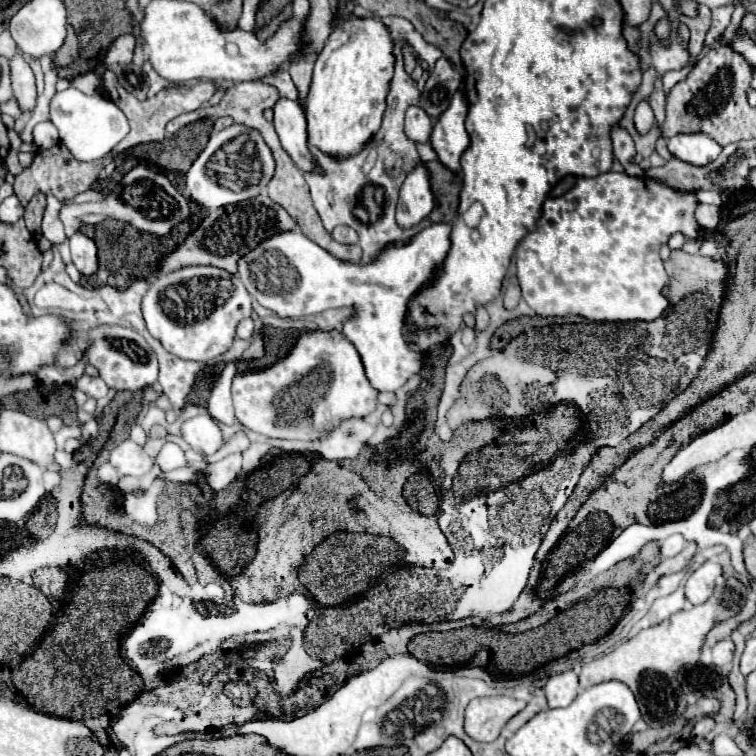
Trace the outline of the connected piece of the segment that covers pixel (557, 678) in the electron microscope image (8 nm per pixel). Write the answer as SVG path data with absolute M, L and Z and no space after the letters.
M573 670L555 674L555 676L551 676L547 680L543 690L547 694L549 708L569 706L577 698L577 694L579 694L579 676Z

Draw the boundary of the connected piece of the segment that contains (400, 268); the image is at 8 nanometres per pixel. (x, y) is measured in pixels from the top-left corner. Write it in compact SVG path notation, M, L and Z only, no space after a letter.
M431 224L429 228L417 232L407 244L387 244L379 256L369 264L353 264L335 258L321 246L317 246L313 240L309 240L301 230L285 232L283 236L273 236L271 240L265 240L259 244L253 252L243 256L239 260L239 278L245 284L247 292L265 308L279 314L281 318L305 318L309 314L315 314L317 310L329 310L329 308L353 308L353 316L345 322L343 334L355 344L367 378L371 380L371 386L379 392L393 392L399 390L411 376L419 374L423 368L423 356L409 348L409 344L403 338L403 318L407 312L409 298L423 288L423 284L433 276L437 266L445 260L449 252L449 224Z

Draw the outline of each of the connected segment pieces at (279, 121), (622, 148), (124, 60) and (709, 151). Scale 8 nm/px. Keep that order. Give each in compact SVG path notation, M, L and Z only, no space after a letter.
M281 98L279 104L273 108L275 112L275 130L279 134L283 150L291 156L295 166L301 172L321 172L323 168L317 164L309 150L309 140L307 140L307 120L305 112L299 106L299 102L291 102L287 98Z
M613 126L611 140L613 140L613 154L621 162L621 166L625 168L625 174L643 178L645 172L641 170L639 164L635 164L635 146L633 146L629 132L623 126Z
M123 34L109 48L109 52L105 56L105 62L109 66L113 66L113 64L129 64L131 58L133 58L133 50L135 50L135 36L133 34Z
M677 134L667 142L667 148L671 156L693 166L705 166L721 152L721 146L707 134Z

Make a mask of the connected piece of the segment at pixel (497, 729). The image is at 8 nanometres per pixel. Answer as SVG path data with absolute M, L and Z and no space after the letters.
M509 696L475 698L465 710L465 732L479 742L493 742L499 738L503 726L525 708L523 700Z

